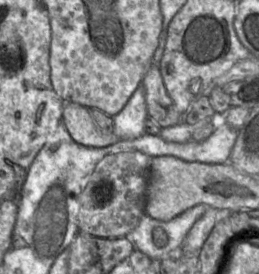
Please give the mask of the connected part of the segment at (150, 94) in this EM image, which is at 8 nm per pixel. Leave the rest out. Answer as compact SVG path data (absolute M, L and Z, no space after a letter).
M153 63L146 72L141 86L145 91L148 119L161 128L171 127L183 122L183 115L177 111L164 86L159 68Z

